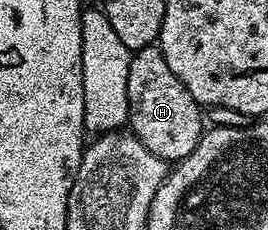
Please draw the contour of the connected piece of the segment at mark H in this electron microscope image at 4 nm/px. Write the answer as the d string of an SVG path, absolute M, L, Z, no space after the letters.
M160 45L144 46L136 51L131 60L131 72L127 72L127 100L129 101L129 120L127 123L131 133L144 144L147 152L155 152L166 164L176 164L182 158L195 152L195 144L199 144L203 133L203 110L199 103L183 88L179 76L171 72L167 60L163 56Z

